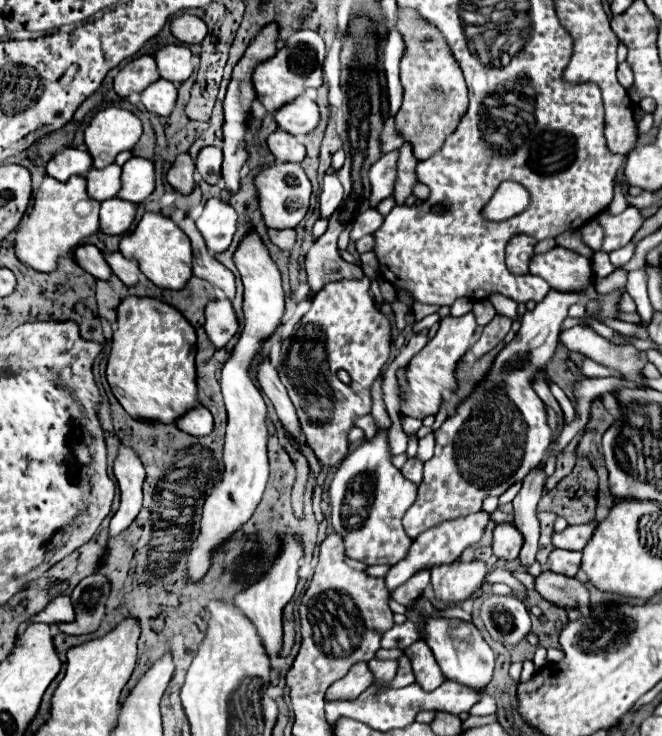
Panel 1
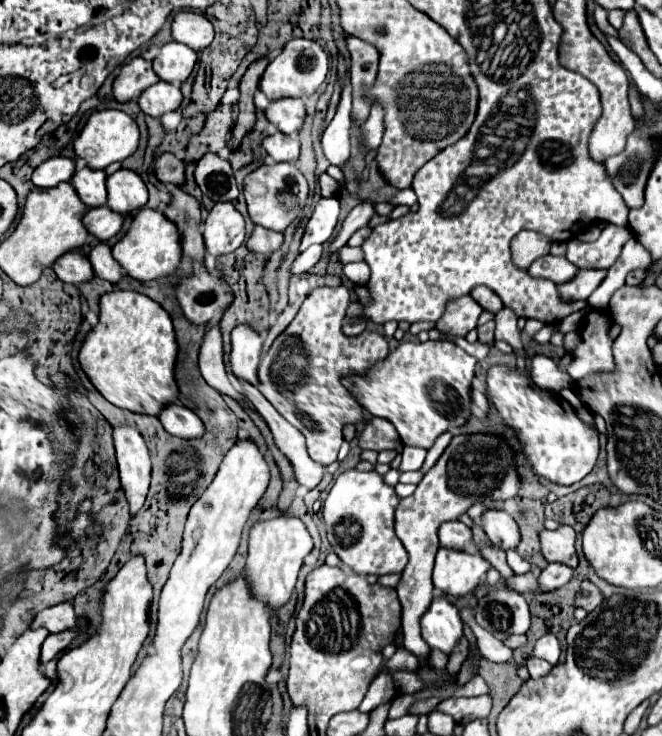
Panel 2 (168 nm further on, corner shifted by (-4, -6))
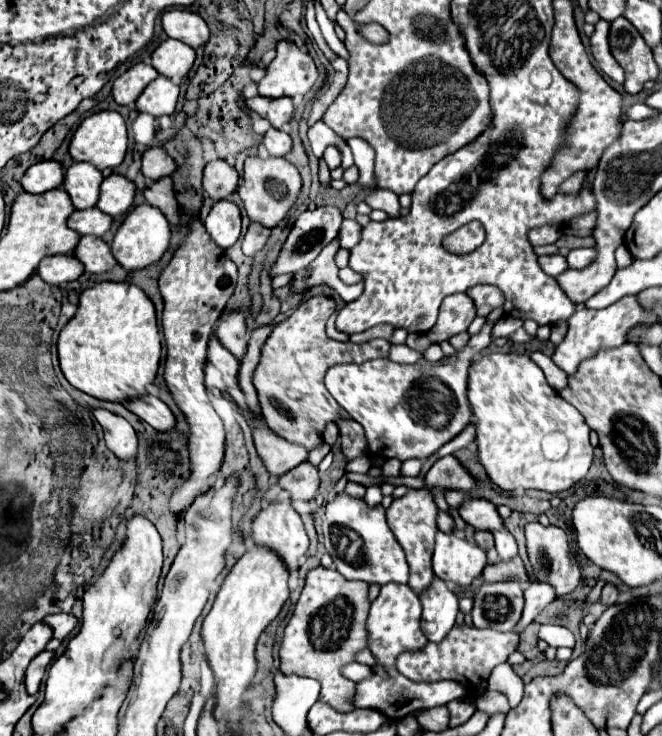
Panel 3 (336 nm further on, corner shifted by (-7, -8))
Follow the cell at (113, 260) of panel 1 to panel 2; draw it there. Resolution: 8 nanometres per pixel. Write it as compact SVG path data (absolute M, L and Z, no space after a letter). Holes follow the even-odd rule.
M96 244L90 250L88 260L92 264L94 276L98 276L102 280L108 280L108 282L118 282L122 278L122 266L112 256L112 250L110 250L108 244Z

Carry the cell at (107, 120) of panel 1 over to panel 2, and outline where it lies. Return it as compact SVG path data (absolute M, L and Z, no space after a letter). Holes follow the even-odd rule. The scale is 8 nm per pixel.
M98 110L98 112L90 114L86 126L74 140L74 152L78 158L86 160L88 168L100 170L112 162L122 162L128 156L132 156L138 148L138 138L140 138L138 126L128 114L124 114L120 110Z

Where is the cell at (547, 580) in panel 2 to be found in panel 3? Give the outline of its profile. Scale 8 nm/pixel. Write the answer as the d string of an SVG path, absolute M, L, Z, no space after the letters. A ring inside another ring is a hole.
M531 582L527 588L525 588L525 608L523 608L523 616L519 620L519 624L515 626L515 632L523 632L523 628L527 624L533 622L533 618L543 610L547 608L553 600L557 598L555 594L555 588L547 582Z

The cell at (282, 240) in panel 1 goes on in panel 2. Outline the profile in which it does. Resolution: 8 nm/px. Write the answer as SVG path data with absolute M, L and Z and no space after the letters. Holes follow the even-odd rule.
M254 226L252 236L246 240L246 248L248 248L250 252L258 252L258 254L268 256L270 252L274 252L274 250L282 244L282 240L284 240L284 238L282 238L280 232Z

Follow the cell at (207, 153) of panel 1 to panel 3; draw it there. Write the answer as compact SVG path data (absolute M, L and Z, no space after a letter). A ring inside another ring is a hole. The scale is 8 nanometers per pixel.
M213 160L203 170L203 190L213 202L227 200L237 190L237 170L225 160Z

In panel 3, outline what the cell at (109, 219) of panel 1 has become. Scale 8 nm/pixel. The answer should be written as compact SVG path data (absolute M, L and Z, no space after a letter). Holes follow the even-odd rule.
M87 208L87 210L75 210L71 214L71 218L67 220L67 224L81 236L85 236L85 234L103 236L111 228L113 218L105 212L101 212L99 208Z

